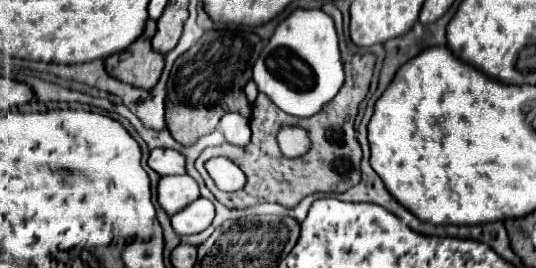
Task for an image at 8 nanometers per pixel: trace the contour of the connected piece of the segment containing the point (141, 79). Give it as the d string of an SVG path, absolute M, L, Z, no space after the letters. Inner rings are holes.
M150 19L146 23L146 29L142 37L134 43L134 47L128 47L126 59L120 63L114 63L114 67L106 67L112 77L116 77L122 83L128 83L138 89L152 89L152 85L158 83L160 73L164 69L164 57L150 47L150 39L156 33L156 23Z

